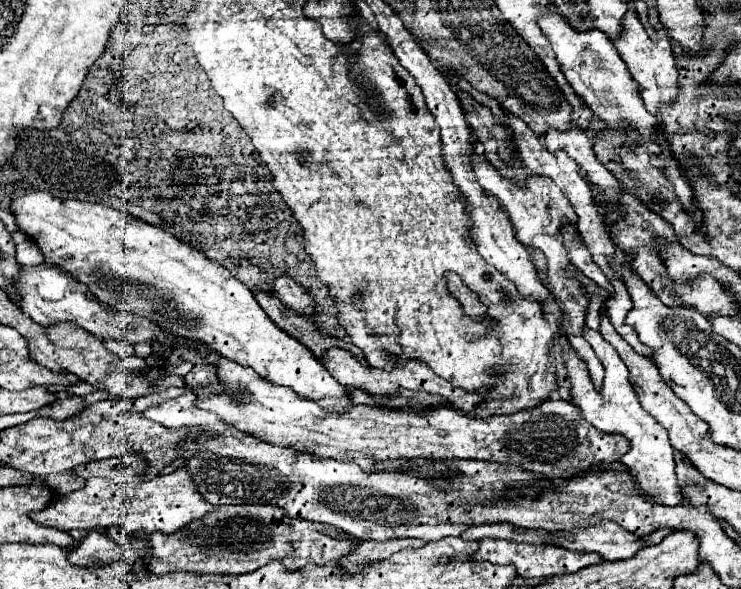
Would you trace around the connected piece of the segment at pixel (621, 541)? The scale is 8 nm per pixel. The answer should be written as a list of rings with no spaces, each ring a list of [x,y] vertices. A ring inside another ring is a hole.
[[[601,521],[585,529],[555,531],[547,539],[555,547],[573,551],[599,553],[605,561],[621,561],[633,557],[641,549],[641,539],[615,521]]]

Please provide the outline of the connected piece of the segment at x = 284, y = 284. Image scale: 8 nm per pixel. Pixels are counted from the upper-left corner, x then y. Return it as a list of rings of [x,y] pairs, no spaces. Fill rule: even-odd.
[[[277,277],[273,281],[273,295],[279,297],[289,309],[293,309],[299,315],[311,315],[313,313],[313,299],[309,297],[309,291],[305,291],[305,287],[301,287],[297,281],[289,279],[289,277]]]

